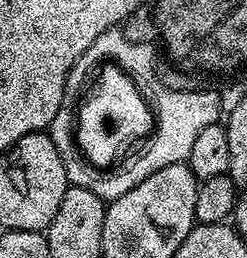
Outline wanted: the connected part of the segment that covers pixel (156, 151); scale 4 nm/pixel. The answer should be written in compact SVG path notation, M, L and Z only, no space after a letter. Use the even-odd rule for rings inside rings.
M116 27L97 35L97 39L93 39L93 47L88 47L82 53L81 59L73 63L65 83L63 102L57 115L53 115L53 123L49 126L53 147L57 147L57 155L61 155L61 163L65 163L68 182L77 187L85 187L85 191L93 191L93 195L100 197L104 203L117 200L121 195L125 195L125 191L133 191L133 187L137 187L137 183L144 181L153 171L161 171L161 167L186 162L189 151L193 151L193 143L197 140L197 135L201 135L205 127L214 125L220 120L217 94L210 93L207 89L199 89L194 93L191 89L170 89L169 86L162 85L155 78L154 51L139 41L130 41L122 33L123 31L122 28ZM104 63L119 65L142 86L148 98L155 97L155 101L153 100L154 130L146 142L147 150L128 169L119 169L116 173L91 165L84 160L84 155L76 141L77 106L85 93L83 80L87 77L87 65L99 67Z

